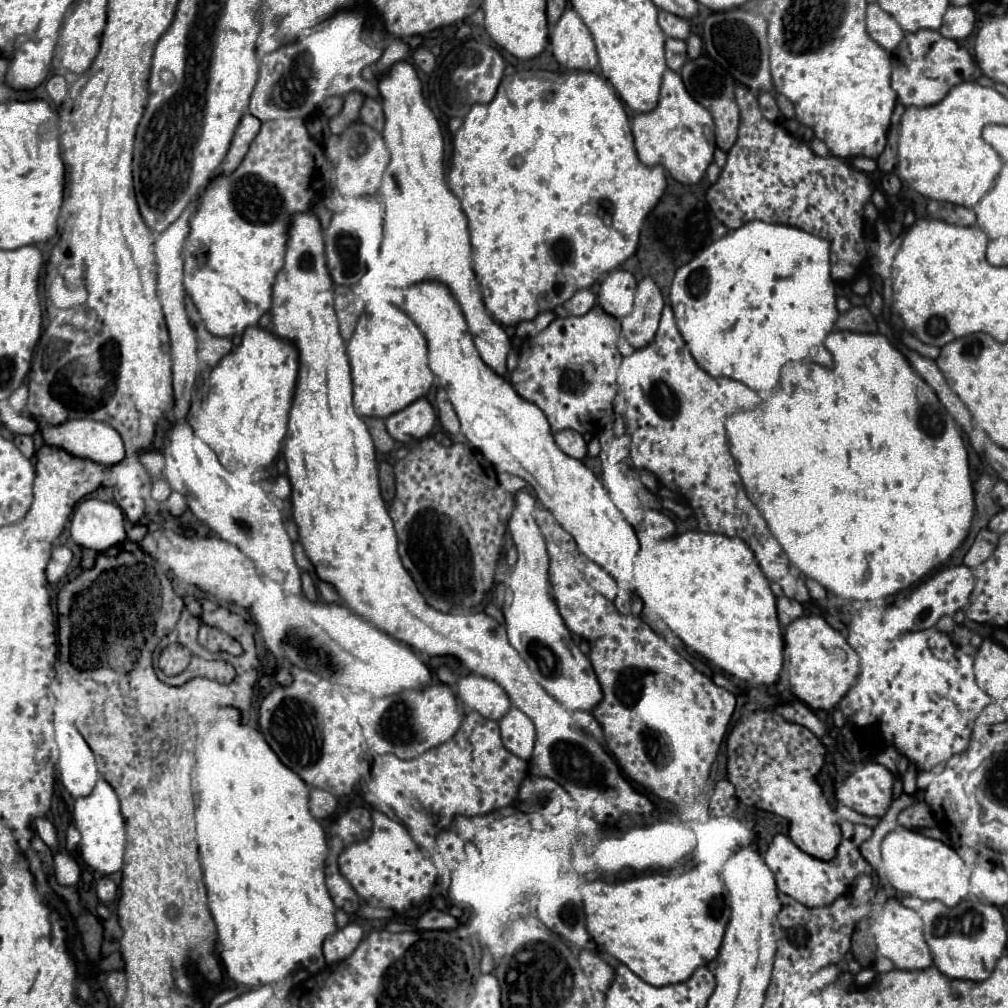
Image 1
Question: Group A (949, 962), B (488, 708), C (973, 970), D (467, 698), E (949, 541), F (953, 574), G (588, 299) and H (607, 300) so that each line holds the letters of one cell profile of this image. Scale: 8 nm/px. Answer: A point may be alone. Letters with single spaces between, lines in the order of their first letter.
A C
B D
E
F
G
H

